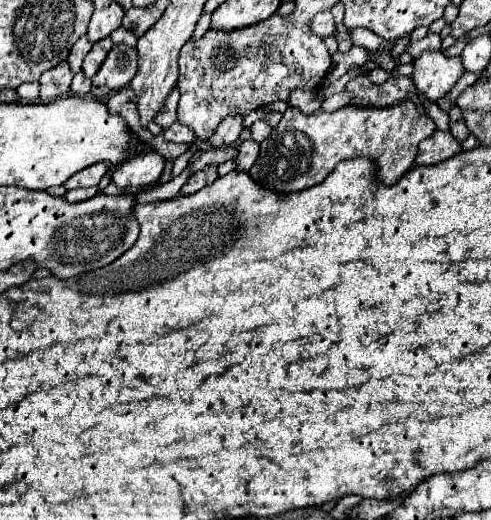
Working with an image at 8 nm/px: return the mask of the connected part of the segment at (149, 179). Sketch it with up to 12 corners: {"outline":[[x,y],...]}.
{"outline":[[157,151],[115,167],[121,189],[155,185],[165,169]]}

